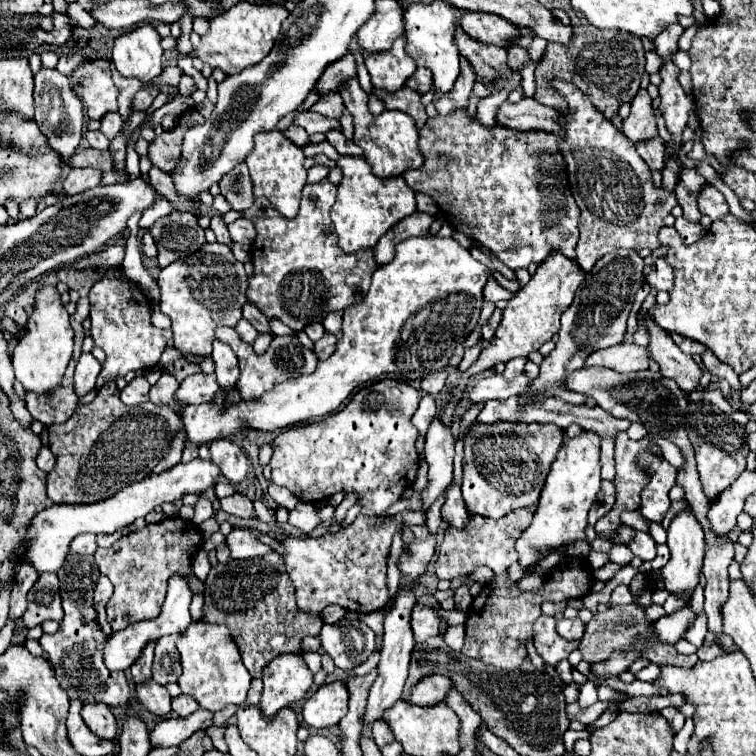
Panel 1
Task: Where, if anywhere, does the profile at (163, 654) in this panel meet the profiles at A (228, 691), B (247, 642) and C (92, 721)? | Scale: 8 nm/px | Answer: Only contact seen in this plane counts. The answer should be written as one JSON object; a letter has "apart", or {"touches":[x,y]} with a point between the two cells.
{"A":{"touches":[179,658]},"B":"apart","C":"apart"}

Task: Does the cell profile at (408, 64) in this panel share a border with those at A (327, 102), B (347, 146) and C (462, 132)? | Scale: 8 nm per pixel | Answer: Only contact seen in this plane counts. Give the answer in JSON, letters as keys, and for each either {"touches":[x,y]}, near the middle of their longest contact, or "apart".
{"A":"apart","B":"apart","C":"apart"}

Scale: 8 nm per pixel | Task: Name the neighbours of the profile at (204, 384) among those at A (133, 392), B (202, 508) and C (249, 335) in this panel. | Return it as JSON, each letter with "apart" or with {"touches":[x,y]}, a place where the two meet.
{"A":"apart","B":"apart","C":"apart"}

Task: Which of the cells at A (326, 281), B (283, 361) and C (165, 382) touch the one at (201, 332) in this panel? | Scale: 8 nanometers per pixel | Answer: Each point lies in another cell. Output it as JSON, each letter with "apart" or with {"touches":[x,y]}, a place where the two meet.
{"A":{"touches":[246,290]},"B":{"touches":[223,325]},"C":"apart"}

